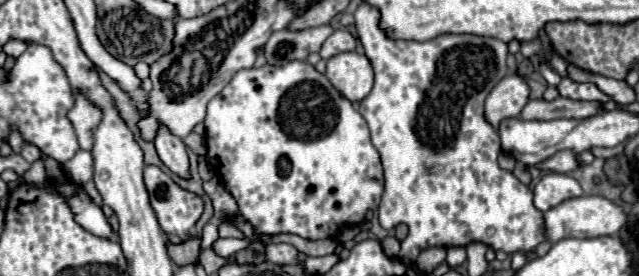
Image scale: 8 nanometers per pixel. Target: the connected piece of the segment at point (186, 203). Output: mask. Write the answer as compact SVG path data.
M145 166L145 186L151 196L151 206L169 242L183 242L193 230L203 212L199 196L179 188L171 176L157 166Z

